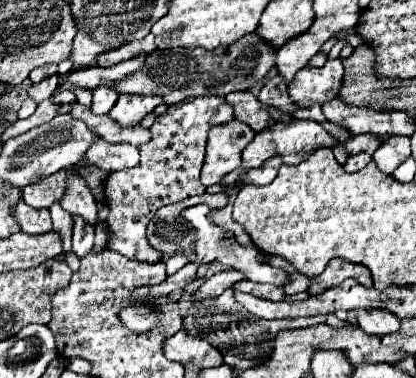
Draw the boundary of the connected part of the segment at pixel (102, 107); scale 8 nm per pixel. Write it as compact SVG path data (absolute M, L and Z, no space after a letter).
M97 87L97 91L93 91L93 101L91 101L91 109L95 115L105 115L111 111L111 107L115 105L119 93L111 87Z

